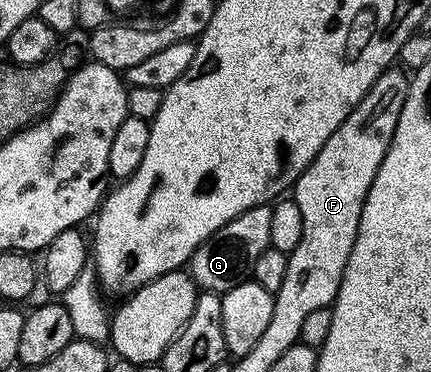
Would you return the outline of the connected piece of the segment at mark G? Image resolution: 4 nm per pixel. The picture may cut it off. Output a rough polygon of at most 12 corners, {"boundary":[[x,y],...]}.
{"boundary":[[253,204],[187,259],[201,291],[251,279],[272,244],[271,205]]}

